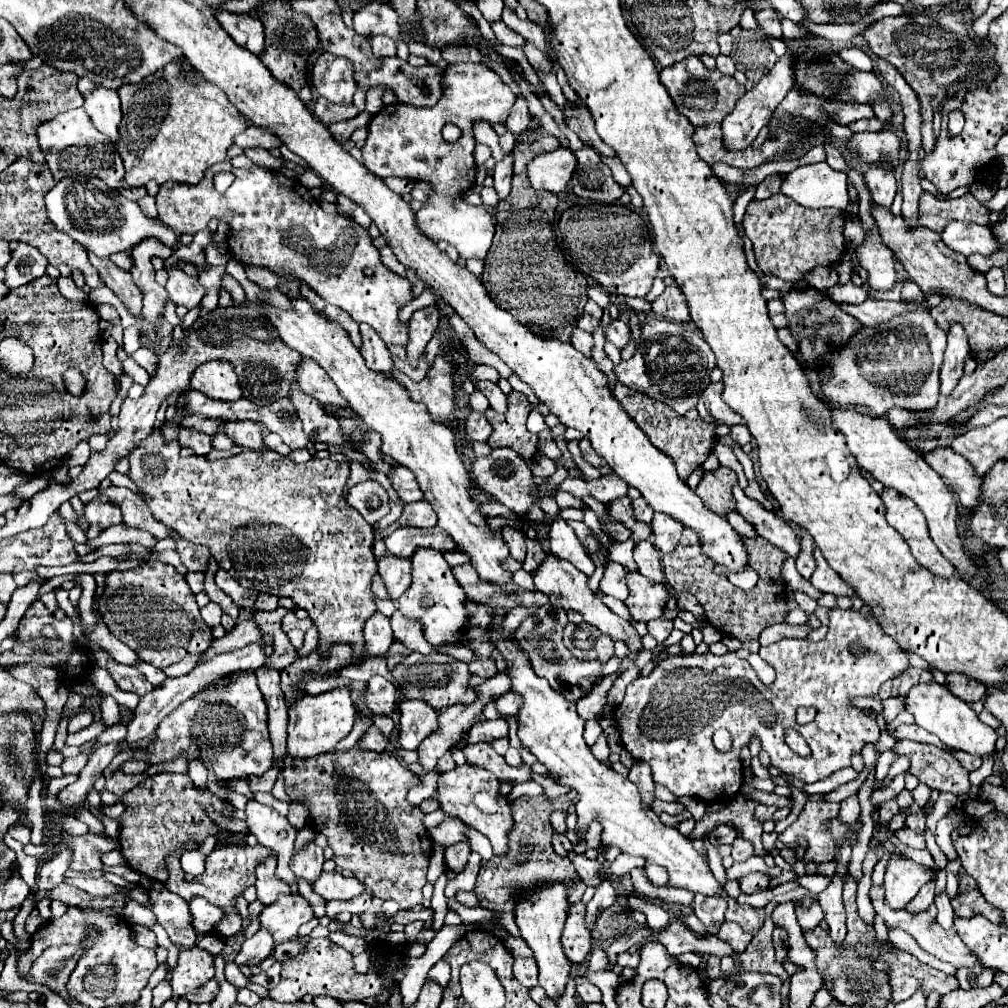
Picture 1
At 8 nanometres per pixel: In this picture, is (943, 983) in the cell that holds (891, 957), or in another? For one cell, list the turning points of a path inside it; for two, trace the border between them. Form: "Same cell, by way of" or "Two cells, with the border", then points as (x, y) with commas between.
Same cell, by way of (897, 964)

